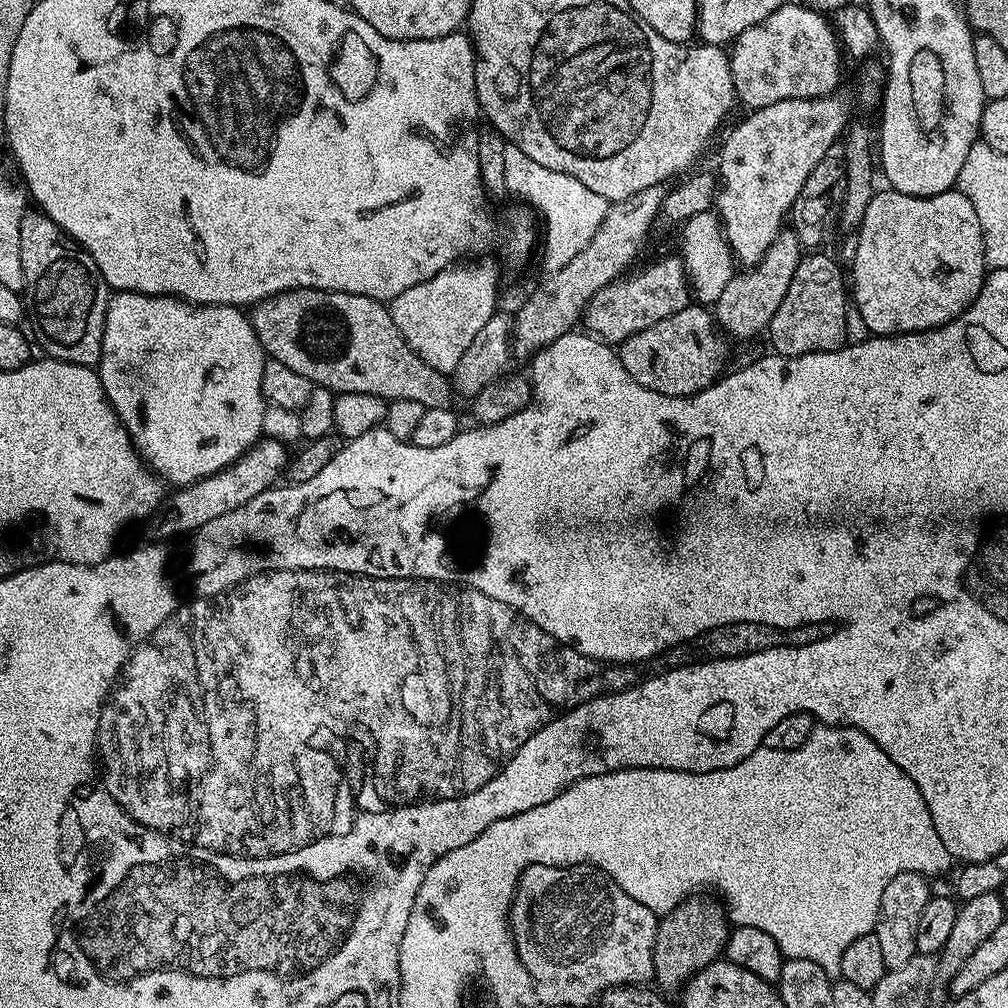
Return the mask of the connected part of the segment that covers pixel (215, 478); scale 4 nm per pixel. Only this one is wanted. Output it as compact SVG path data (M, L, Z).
M261 438L248 451L243 452L229 468L223 468L221 472L215 472L205 480L199 480L197 484L181 487L177 496L169 495L159 513L160 525L157 526L156 532L160 536L157 537L168 542L171 541L171 536L180 536L183 532L191 534L206 522L222 518L222 514L230 514L230 510L246 506L250 498L258 498L258 494L273 487L279 481L276 479L287 469L290 452L284 448L287 447L283 440Z

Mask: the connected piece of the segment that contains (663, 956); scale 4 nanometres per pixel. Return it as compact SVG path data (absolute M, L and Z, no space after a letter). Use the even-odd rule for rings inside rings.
M693 894L688 899L674 909L673 912L667 913L657 923L656 941L654 942L654 980L660 983L661 989L676 988L683 989L688 983L688 979L698 970L705 968L707 964L712 964L721 959L728 942L728 933L730 931L730 921L726 915L726 909L719 899L711 900L708 894Z

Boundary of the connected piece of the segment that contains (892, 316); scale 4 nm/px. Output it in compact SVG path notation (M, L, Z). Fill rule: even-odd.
M893 190L885 191L877 191L870 198L870 206L866 206L866 214L855 233L856 253L852 256L852 272L850 268L850 296L854 301L854 309L862 316L872 336L904 336L908 332L930 332L951 320L957 320L982 290L986 275L982 226L978 222L978 214L974 214L974 206L970 206L970 202L959 190L949 190L932 197L910 197Z

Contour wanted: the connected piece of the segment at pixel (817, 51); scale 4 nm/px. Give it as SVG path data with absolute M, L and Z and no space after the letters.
M785 2L770 18L747 28L730 48L736 99L755 110L774 102L830 96L840 84L842 45L827 15L803 3Z

